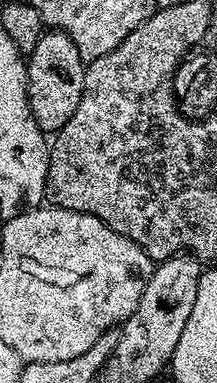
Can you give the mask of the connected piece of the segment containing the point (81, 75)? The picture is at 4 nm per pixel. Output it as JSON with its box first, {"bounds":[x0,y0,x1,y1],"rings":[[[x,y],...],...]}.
{"bounds":[26,30,85,134],"rings":[[[58,30],[44,31],[43,36],[33,46],[26,57],[27,62],[27,101],[33,110],[33,118],[44,134],[54,134],[73,118],[77,102],[81,102],[85,82],[85,62],[73,46],[73,38]]]}

